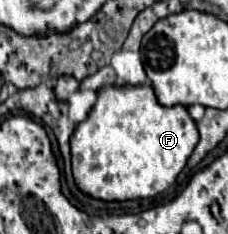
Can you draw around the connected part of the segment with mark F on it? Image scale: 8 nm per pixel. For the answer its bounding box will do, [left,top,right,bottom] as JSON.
[70,86,198,200]

